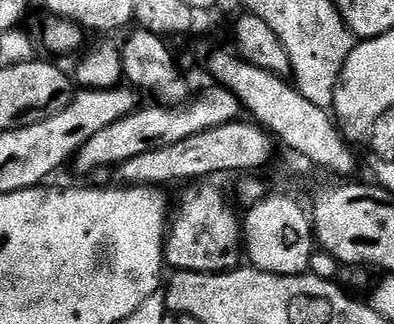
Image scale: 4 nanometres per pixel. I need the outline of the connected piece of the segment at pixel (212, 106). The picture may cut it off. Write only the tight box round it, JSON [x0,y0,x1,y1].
[75,85,243,174]

